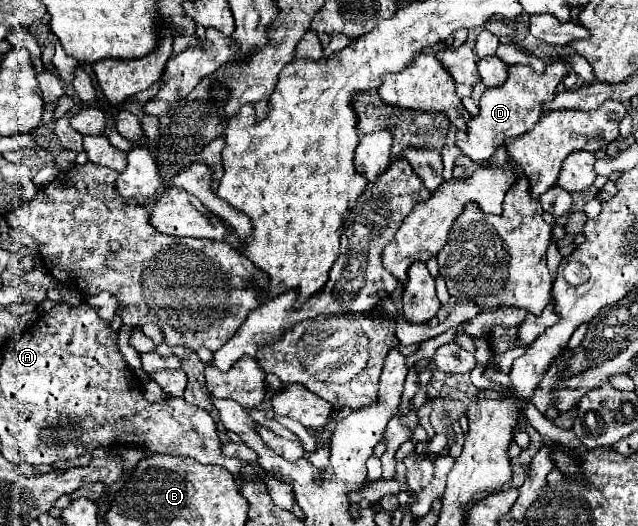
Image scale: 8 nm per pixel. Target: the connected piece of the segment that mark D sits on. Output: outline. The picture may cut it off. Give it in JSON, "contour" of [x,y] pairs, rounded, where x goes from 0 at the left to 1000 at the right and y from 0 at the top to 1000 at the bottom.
{"contour":[[[864,110],[861,118],[854,118],[854,133],[848,141],[839,137],[826,122],[798,125],[798,133],[795,133],[798,144],[795,144],[792,160],[779,163],[779,167],[763,167],[757,175],[754,194],[751,194],[751,217],[732,232],[735,262],[732,262],[732,270],[719,274],[723,289],[732,293],[741,308],[763,308],[770,300],[770,293],[776,289],[776,281],[792,262],[810,262],[810,259],[823,255],[826,247],[832,247],[851,217],[848,194],[867,190],[873,163],[889,144],[889,137],[892,137],[889,122],[879,110]]]}

